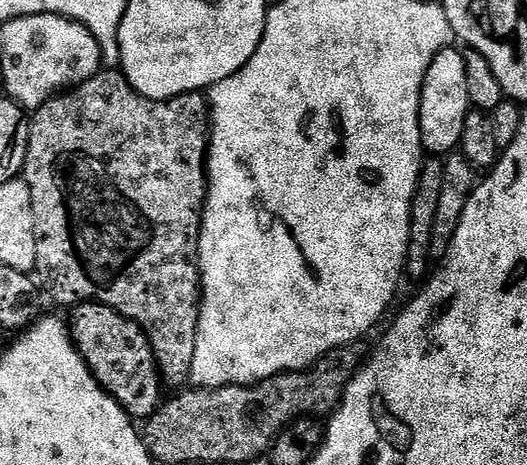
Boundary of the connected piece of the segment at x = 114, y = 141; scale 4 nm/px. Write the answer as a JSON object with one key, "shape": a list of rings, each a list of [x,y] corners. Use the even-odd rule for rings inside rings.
{"shape":[[[105,68],[105,69],[104,69],[104,70],[103,70],[103,71],[101,71],[101,72],[98,72],[98,73],[96,73],[96,74],[95,74],[95,75],[93,75],[93,77],[92,77],[92,78],[90,78],[90,80],[89,80],[89,81],[84,81],[84,82],[82,82],[82,84],[80,84],[80,85],[77,85],[77,86],[75,86],[75,87],[73,87],[73,88],[71,88],[71,89],[69,89],[69,90],[67,90],[67,91],[61,91],[61,92],[59,92],[59,93],[57,93],[57,94],[56,94],[56,96],[54,96],[54,97],[51,97],[51,99],[50,99],[50,100],[49,100],[49,101],[48,101],[48,102],[46,102],[46,104],[44,104],[44,105],[43,105],[43,106],[42,106],[42,107],[38,107],[38,108],[37,108],[37,109],[36,109],[36,110],[35,110],[35,111],[34,111],[34,112],[33,112],[33,113],[32,113],[32,114],[31,114],[31,117],[30,117],[30,120],[29,120],[29,122],[28,122],[28,126],[29,126],[29,127],[30,127],[30,143],[29,143],[29,144],[28,144],[28,150],[27,150],[27,151],[26,151],[26,163],[25,163],[25,164],[24,164],[24,172],[23,172],[23,174],[22,174],[22,180],[24,180],[24,182],[25,182],[25,183],[27,183],[27,184],[28,184],[28,186],[29,186],[29,187],[30,187],[30,199],[31,199],[31,200],[32,200],[32,210],[33,210],[33,211],[34,211],[34,227],[35,227],[35,228],[36,228],[36,267],[35,267],[35,272],[36,272],[36,273],[37,273],[37,274],[39,274],[39,273],[40,273],[40,277],[41,277],[41,278],[40,278],[40,277],[39,277],[39,280],[40,280],[40,281],[41,281],[41,282],[43,282],[43,284],[44,284],[44,285],[45,285],[45,286],[46,286],[46,289],[47,289],[47,285],[46,285],[46,284],[48,284],[48,289],[49,289],[49,291],[50,291],[50,292],[52,292],[52,293],[53,293],[53,295],[54,295],[54,296],[56,296],[56,297],[57,297],[57,299],[58,299],[58,300],[60,300],[60,301],[61,301],[61,303],[62,303],[62,304],[64,304],[64,305],[68,305],[68,306],[67,306],[67,307],[75,307],[75,306],[77,306],[77,305],[81,305],[81,303],[82,303],[82,302],[83,302],[83,301],[96,301],[96,302],[98,302],[98,304],[99,304],[99,305],[108,305],[108,306],[110,306],[110,308],[111,308],[111,309],[113,309],[113,310],[114,310],[114,311],[118,311],[118,312],[119,312],[119,313],[121,313],[121,314],[122,314],[122,315],[123,315],[123,316],[124,316],[124,317],[129,317],[129,319],[130,319],[130,320],[131,320],[131,321],[136,321],[136,322],[137,322],[137,323],[138,323],[138,324],[140,324],[140,325],[143,325],[143,326],[144,326],[144,332],[145,332],[145,333],[147,333],[147,335],[148,335],[148,338],[149,338],[149,339],[150,339],[150,343],[151,343],[151,344],[152,344],[152,350],[153,350],[153,351],[154,351],[154,352],[155,352],[155,353],[156,353],[156,363],[157,363],[157,365],[159,365],[159,366],[160,366],[160,375],[161,375],[161,378],[162,378],[162,381],[163,381],[163,384],[164,384],[164,385],[165,385],[165,386],[168,386],[168,385],[180,385],[180,386],[176,386],[176,387],[184,387],[184,386],[187,386],[187,385],[188,385],[188,384],[189,384],[189,382],[191,382],[191,380],[192,380],[192,368],[193,368],[193,367],[194,367],[194,343],[195,343],[195,342],[196,342],[196,336],[197,336],[197,335],[198,335],[198,319],[199,319],[199,318],[200,318],[200,302],[201,302],[201,300],[202,300],[202,286],[201,286],[201,283],[200,283],[200,224],[202,224],[202,222],[204,222],[204,203],[205,203],[205,201],[207,201],[207,200],[208,200],[208,171],[207,171],[207,168],[206,168],[206,162],[207,162],[207,160],[208,160],[208,146],[209,146],[209,144],[210,144],[210,101],[209,101],[209,98],[208,98],[208,97],[207,97],[207,96],[205,96],[205,94],[204,94],[204,93],[203,93],[203,92],[199,92],[199,93],[183,93],[183,94],[182,94],[182,95],[178,95],[178,96],[177,96],[177,97],[172,97],[172,98],[170,98],[170,99],[169,99],[169,100],[168,100],[168,101],[155,101],[155,100],[154,100],[154,99],[150,99],[150,98],[149,98],[149,97],[147,97],[147,96],[146,96],[146,95],[142,95],[142,94],[141,94],[141,93],[139,93],[139,91],[137,91],[137,89],[136,89],[136,88],[134,88],[134,86],[133,86],[133,85],[131,85],[131,83],[130,83],[130,82],[129,82],[129,81],[128,81],[128,80],[126,80],[126,79],[125,79],[125,78],[124,78],[124,75],[123,75],[123,72],[120,72],[120,71],[117,71],[117,70],[116,70],[116,69],[115,69],[115,68],[113,68],[113,69],[114,69],[114,70],[112,70],[112,69],[108,69],[108,70],[107,70],[107,69],[108,69],[108,68]]]}

